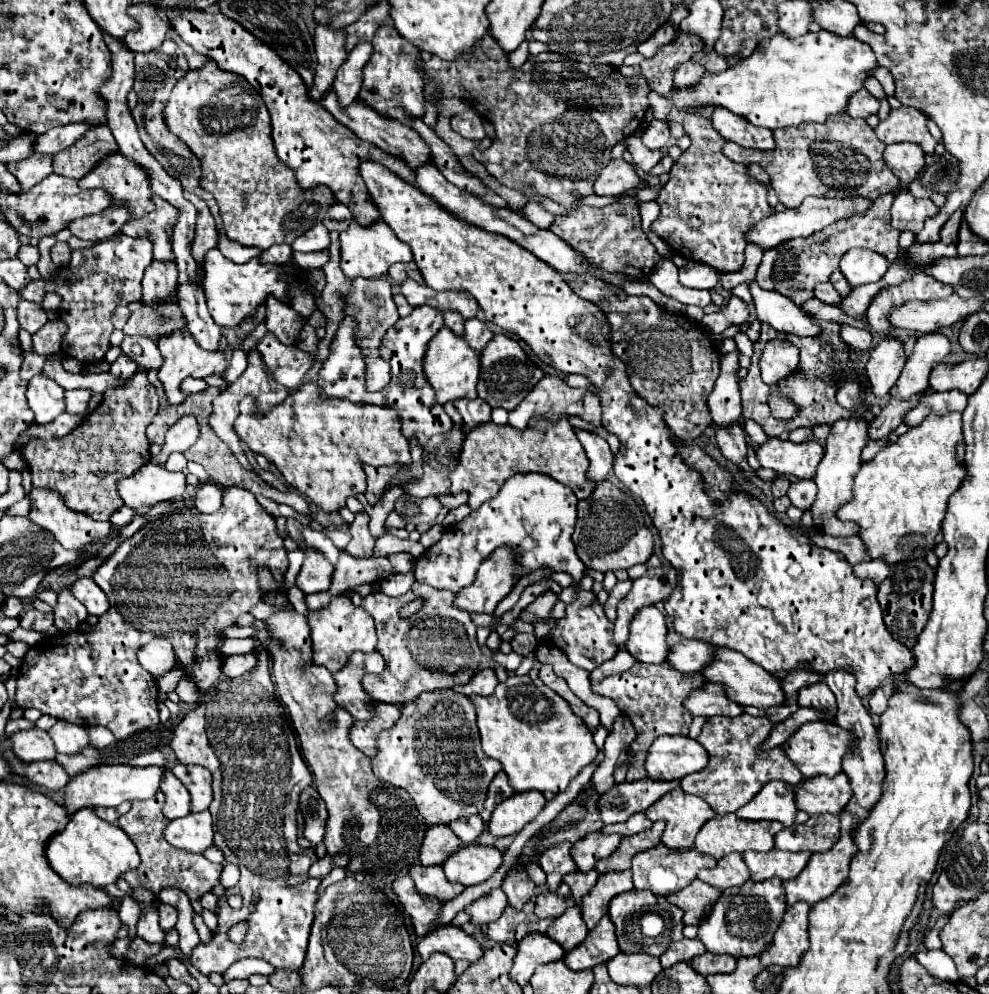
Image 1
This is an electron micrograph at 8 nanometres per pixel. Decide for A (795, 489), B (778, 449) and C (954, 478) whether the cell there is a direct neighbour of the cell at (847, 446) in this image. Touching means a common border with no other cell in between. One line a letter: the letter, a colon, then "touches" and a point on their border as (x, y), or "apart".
A: touches (816, 492)
B: touches (819, 461)
C: touches (849, 501)

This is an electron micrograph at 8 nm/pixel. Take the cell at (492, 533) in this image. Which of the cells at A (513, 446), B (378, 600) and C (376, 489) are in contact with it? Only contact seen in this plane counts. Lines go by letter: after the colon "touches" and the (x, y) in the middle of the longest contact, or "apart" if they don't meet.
A: touches (532, 472)
B: touches (435, 587)
C: apart

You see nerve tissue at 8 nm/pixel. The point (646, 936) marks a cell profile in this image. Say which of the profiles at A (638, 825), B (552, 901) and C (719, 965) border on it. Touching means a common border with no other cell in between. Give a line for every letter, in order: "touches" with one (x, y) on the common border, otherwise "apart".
A: apart
B: apart
C: apart

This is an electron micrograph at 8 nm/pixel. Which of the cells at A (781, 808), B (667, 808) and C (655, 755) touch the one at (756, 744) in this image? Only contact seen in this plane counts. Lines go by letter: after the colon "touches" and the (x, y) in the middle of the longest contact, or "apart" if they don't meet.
A: touches (762, 788)
B: touches (699, 797)
C: touches (704, 766)

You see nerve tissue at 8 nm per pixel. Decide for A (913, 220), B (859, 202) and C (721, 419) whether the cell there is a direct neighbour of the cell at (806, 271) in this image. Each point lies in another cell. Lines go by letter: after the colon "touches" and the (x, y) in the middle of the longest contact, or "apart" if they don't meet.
A: touches (889, 215)
B: touches (821, 229)
C: apart

